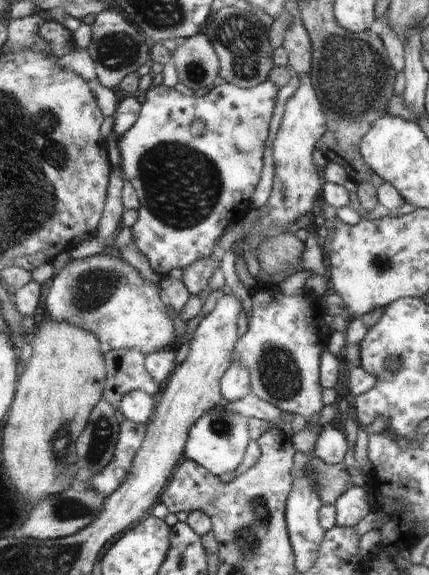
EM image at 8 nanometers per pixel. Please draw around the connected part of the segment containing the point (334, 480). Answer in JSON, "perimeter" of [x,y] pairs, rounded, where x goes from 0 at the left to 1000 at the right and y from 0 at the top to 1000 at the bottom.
{"perimeter":[[[692,784],[681,831],[711,831],[718,819],[730,849],[744,857],[753,877],[779,878],[823,845],[811,814],[800,803],[772,809],[739,793],[720,793]]]}

